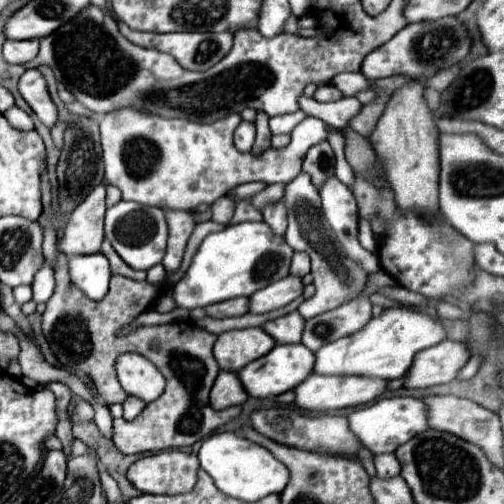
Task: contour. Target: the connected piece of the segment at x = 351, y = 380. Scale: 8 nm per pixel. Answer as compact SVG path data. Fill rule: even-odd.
M312 373L304 383L300 383L294 393L296 393L296 407L302 411L328 411L328 409L346 409L346 407L358 407L374 401L386 391L388 381L380 377L358 377L358 375L316 375Z

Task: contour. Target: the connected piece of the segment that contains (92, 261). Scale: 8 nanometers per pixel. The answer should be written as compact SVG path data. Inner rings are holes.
M102 253L94 255L76 255L70 257L70 277L84 295L98 301L108 293L110 265Z

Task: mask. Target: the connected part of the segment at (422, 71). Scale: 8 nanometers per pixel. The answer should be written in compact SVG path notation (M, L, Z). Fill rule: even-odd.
M442 17L436 21L408 23L396 37L392 37L388 43L372 51L368 59L364 59L360 71L364 73L366 79L372 81L390 75L408 75L424 83L434 73L462 63L470 53L470 47L472 47L470 33L458 17ZM440 29L442 29L442 37L440 37Z

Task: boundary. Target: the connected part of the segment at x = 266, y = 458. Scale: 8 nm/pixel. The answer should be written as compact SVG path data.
M214 433L202 441L198 451L198 459L202 469L214 479L216 487L226 493L228 497L254 503L264 495L278 493L288 483L288 469L280 463L266 447L244 439L238 433Z

